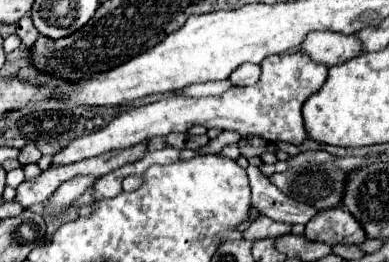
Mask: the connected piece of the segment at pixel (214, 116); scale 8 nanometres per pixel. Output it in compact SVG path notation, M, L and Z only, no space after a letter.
M286 53L268 57L260 63L262 75L260 81L252 87L230 87L226 93L218 97L166 97L154 101L150 105L126 111L114 117L106 127L92 131L90 135L74 139L66 149L62 149L52 159L52 167L76 163L88 157L96 157L108 153L112 149L126 149L138 145L146 139L168 135L172 131L188 131L194 125L204 125L206 129L218 127L222 131L236 131L242 137L256 135L268 143L294 143L302 145L308 141L308 133L302 119L302 105L310 95L316 93L326 81L328 67L310 61L302 53Z

